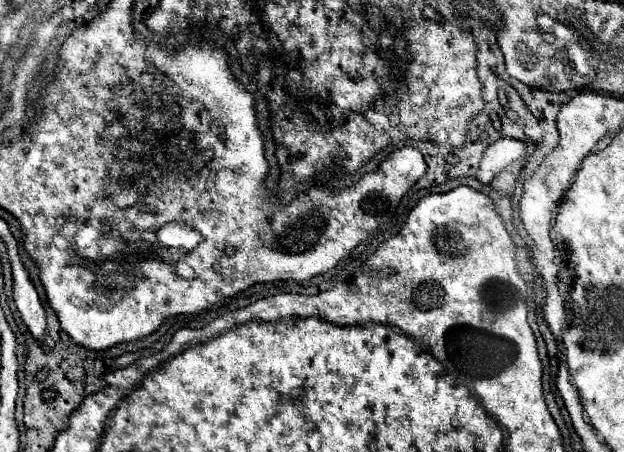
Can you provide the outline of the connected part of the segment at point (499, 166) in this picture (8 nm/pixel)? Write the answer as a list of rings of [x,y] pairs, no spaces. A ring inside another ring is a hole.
[[[500,137],[498,141],[490,143],[482,155],[476,179],[482,183],[490,183],[504,167],[520,159],[524,155],[524,149],[526,149],[526,141],[510,139],[510,137]]]

